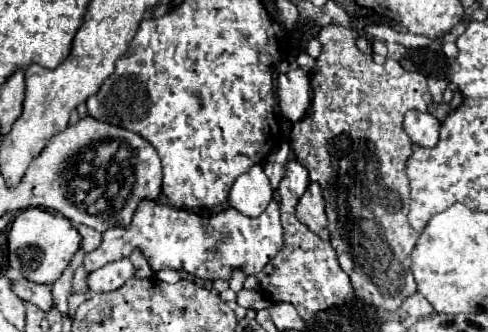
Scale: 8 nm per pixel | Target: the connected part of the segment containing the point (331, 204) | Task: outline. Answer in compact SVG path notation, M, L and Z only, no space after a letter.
M327 24L321 28L321 32L317 34L317 40L321 42L321 54L319 54L319 62L313 66L311 70L311 88L313 88L313 100L311 100L311 108L307 112L305 118L301 118L299 122L293 124L293 130L291 130L291 148L297 156L297 160L309 170L309 178L313 182L317 182L321 186L321 194L325 198L325 208L327 208L327 220L329 220L329 234L331 234L331 244L339 256L339 264L341 268L349 274L351 278L351 284L355 288L355 296L359 300L363 300L365 304L369 306L375 306L375 308L381 308L385 312L397 312L403 304L405 298L409 298L411 294L417 292L417 286L415 286L415 278L413 278L413 272L411 272L411 260L407 260L419 240L419 234L413 232L413 228L409 228L409 222L407 222L407 212L409 212L409 180L405 176L405 160L409 158L409 152L411 152L411 140L409 136L405 134L403 130L403 116L407 110L421 110L425 112L427 106L431 104L431 94L427 90L427 80L425 76L421 76L419 72L409 72L405 70L397 60L387 60L383 66L375 64L371 56L363 54L359 48L357 48L356 39L360 34L364 33L376 33L380 35L380 39L384 39L386 42L395 43L414 43L414 47L428 47L434 43L433 40L425 36L419 36L411 33L401 33L392 29L385 24L370 24L362 30L354 30L349 28L343 28L339 24Z

